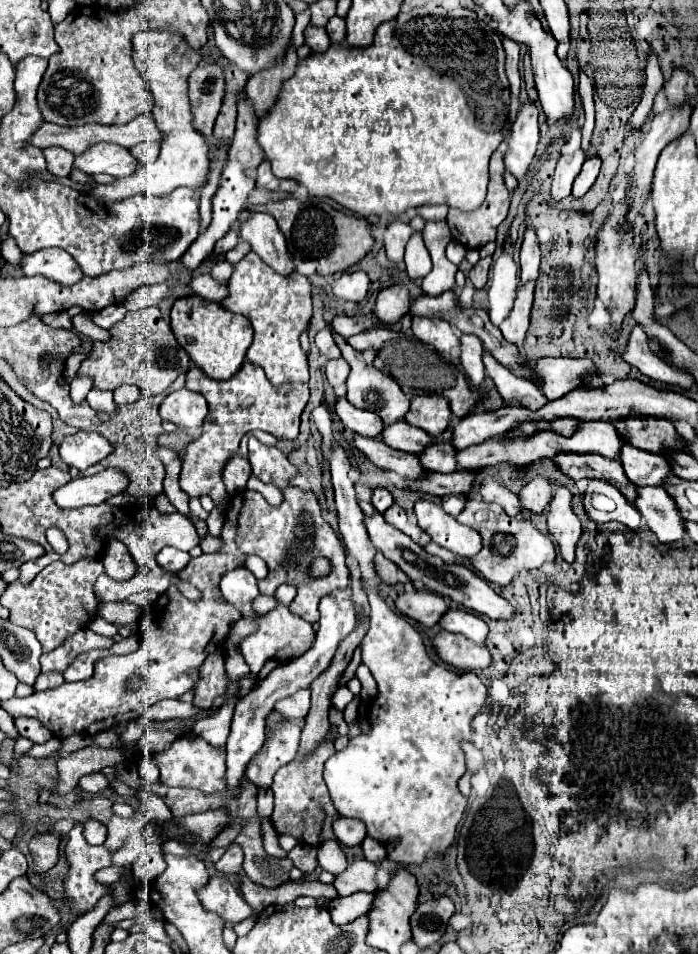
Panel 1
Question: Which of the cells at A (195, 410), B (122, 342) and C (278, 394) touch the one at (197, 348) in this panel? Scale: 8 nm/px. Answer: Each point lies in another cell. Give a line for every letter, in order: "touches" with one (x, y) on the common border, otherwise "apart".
A: apart
B: touches (182, 347)
C: touches (217, 379)

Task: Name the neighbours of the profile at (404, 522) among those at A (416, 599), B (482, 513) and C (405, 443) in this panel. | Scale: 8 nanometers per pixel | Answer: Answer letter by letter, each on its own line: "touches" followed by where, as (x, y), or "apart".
A: apart
B: apart
C: apart

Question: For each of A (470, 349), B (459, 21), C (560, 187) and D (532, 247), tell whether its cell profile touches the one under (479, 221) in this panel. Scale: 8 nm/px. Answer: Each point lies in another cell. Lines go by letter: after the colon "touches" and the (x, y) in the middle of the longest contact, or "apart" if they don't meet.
A: apart
B: touches (486, 192)
C: apart
D: apart

